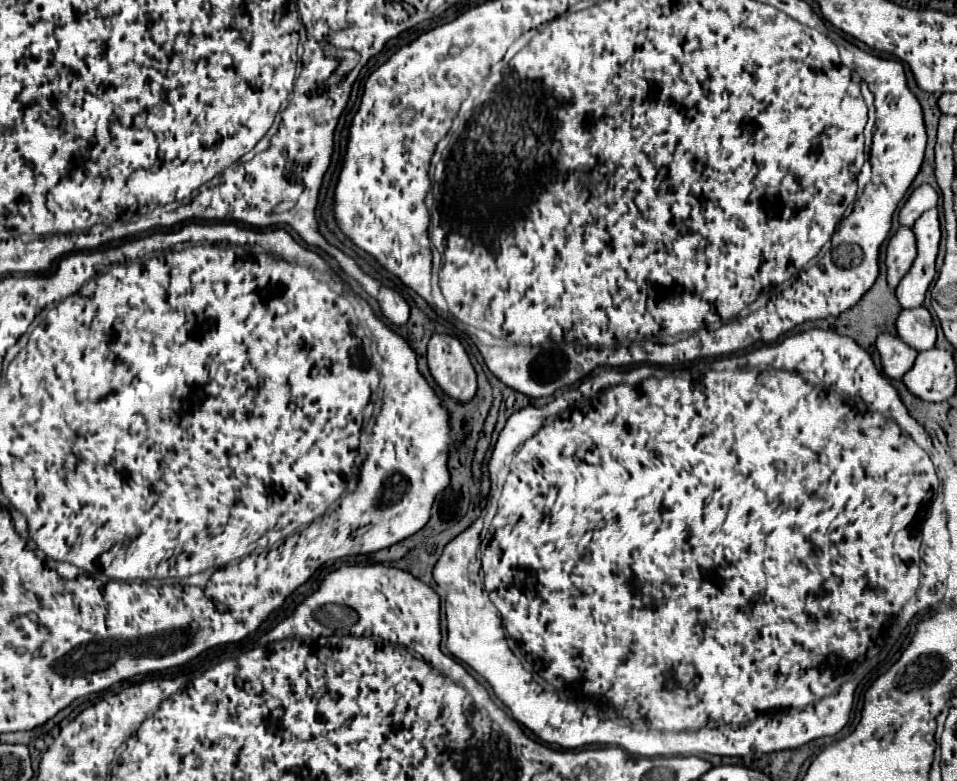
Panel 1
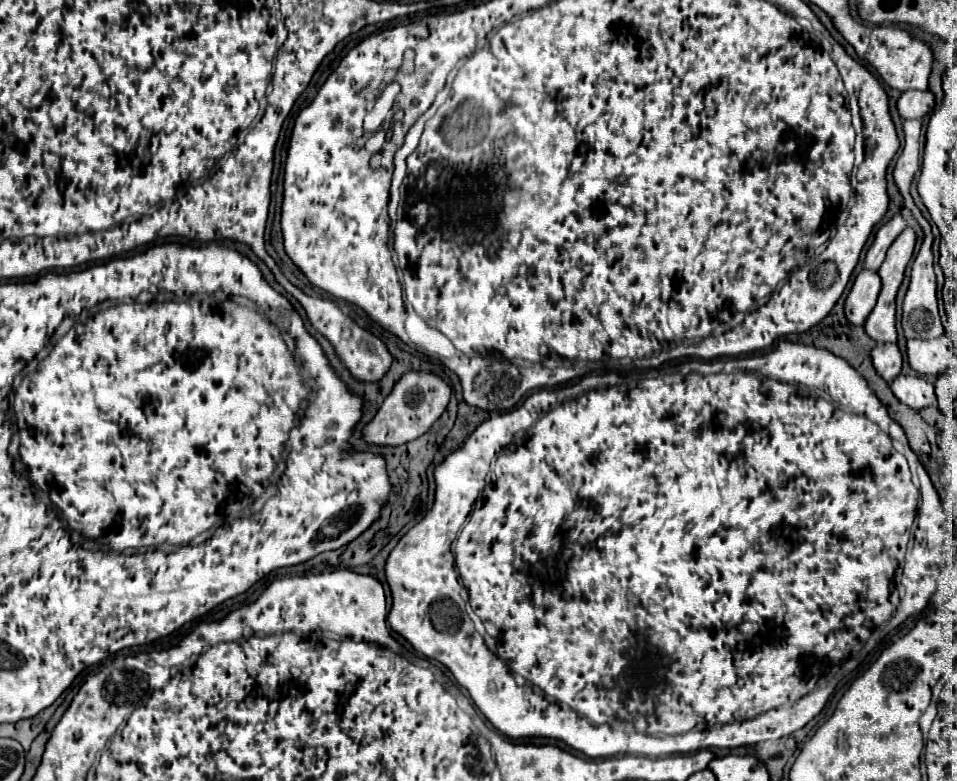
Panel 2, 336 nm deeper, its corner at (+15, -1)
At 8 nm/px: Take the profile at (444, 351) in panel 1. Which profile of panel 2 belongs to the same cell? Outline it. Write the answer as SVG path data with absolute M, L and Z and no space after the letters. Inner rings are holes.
M408 371L394 385L392 393L384 399L380 411L372 419L370 425L364 427L364 439L376 445L404 445L420 435L424 435L434 421L442 417L450 403L452 389L450 385L434 375L432 371Z

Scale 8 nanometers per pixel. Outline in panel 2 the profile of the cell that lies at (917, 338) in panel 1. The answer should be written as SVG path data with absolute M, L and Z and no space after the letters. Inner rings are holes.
M878 343L872 349L872 359L878 375L884 381L892 381L902 369L902 353L896 343Z

